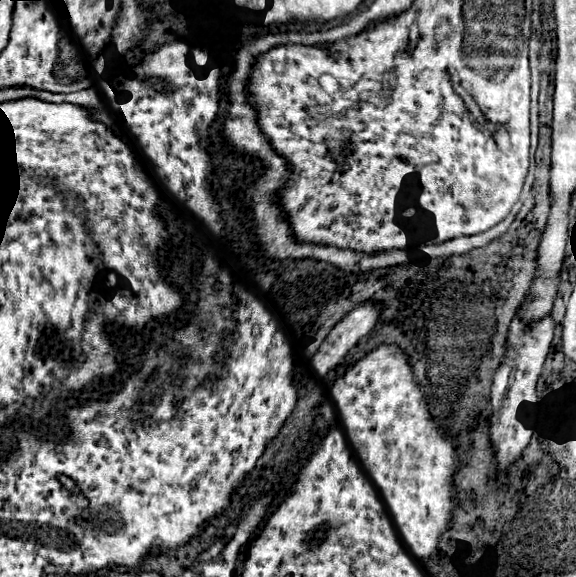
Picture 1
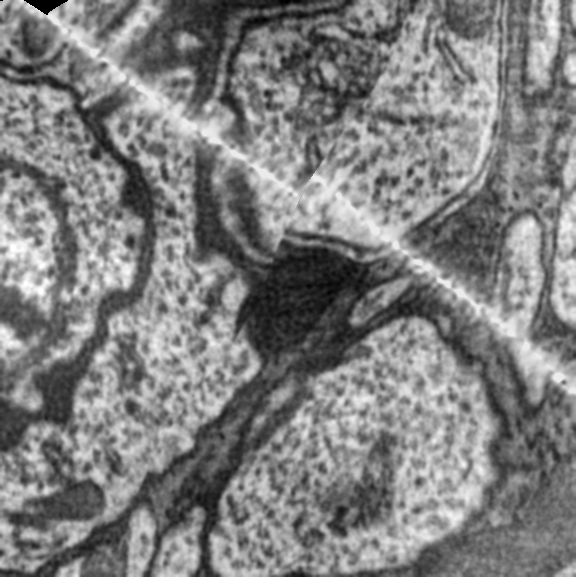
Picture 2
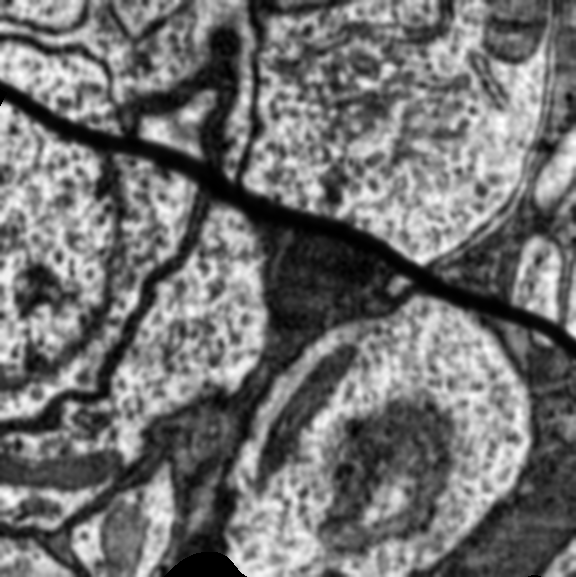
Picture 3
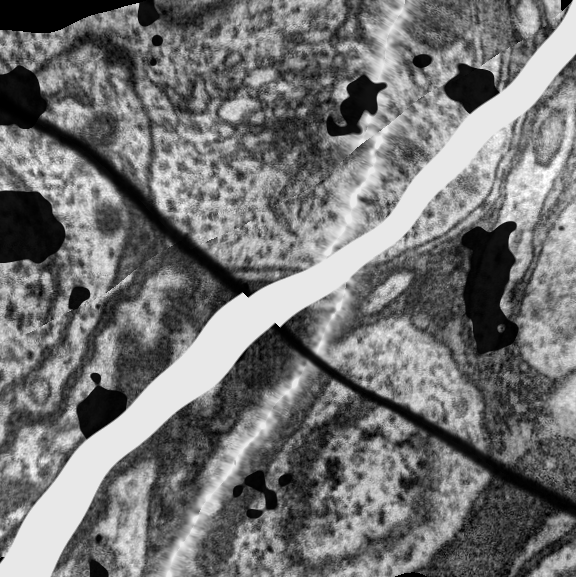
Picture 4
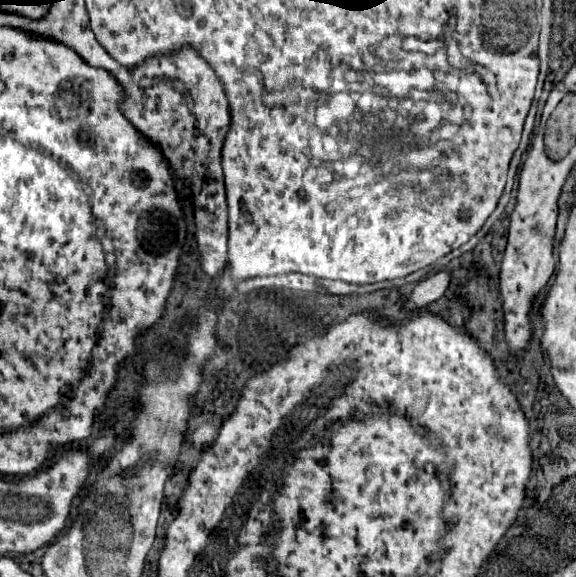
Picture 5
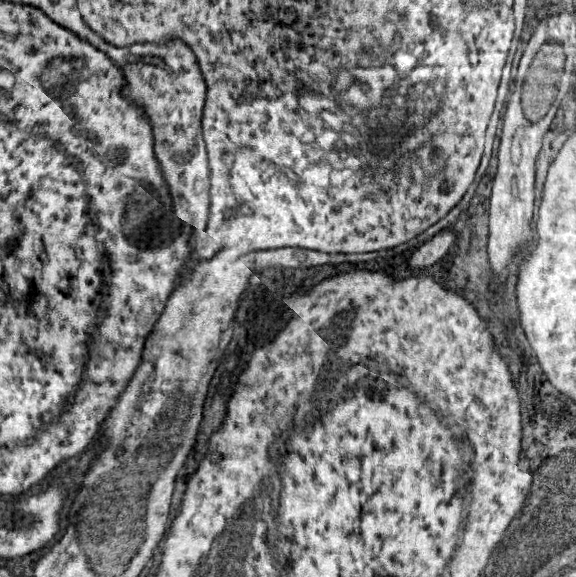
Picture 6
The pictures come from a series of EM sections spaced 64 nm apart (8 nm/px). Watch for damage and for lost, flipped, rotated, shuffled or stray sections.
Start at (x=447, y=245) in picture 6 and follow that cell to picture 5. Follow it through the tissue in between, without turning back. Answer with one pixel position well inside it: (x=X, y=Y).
(x=432, y=289)

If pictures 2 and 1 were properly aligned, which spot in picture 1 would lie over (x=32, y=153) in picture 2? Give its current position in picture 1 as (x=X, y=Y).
(x=71, y=161)

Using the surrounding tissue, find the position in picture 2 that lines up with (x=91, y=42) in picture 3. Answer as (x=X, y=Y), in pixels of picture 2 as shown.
(x=63, y=64)

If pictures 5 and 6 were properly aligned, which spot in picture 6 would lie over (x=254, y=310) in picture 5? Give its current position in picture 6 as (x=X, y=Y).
(x=261, y=295)

